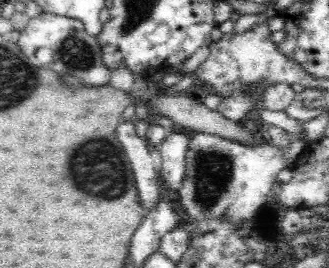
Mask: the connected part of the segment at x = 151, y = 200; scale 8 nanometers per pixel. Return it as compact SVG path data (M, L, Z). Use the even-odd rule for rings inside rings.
M132 119L127 122L121 120L116 127L116 135L127 156L127 162L130 163L143 209L148 211L160 201L159 174L154 169L154 161L148 150L147 140L140 138L134 128Z

